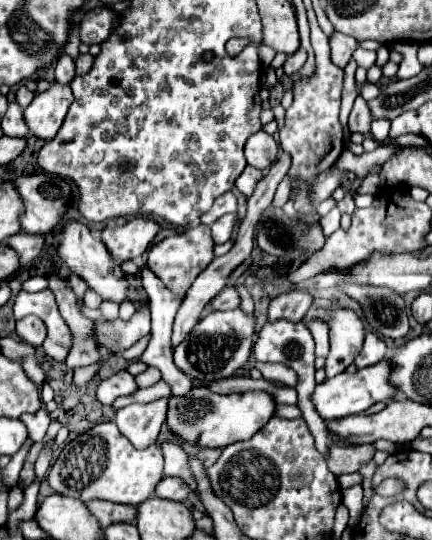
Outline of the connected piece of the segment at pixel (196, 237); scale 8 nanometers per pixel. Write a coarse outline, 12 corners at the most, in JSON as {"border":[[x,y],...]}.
{"border":[[210,227],[154,243],[148,269],[176,297],[214,259]]}

